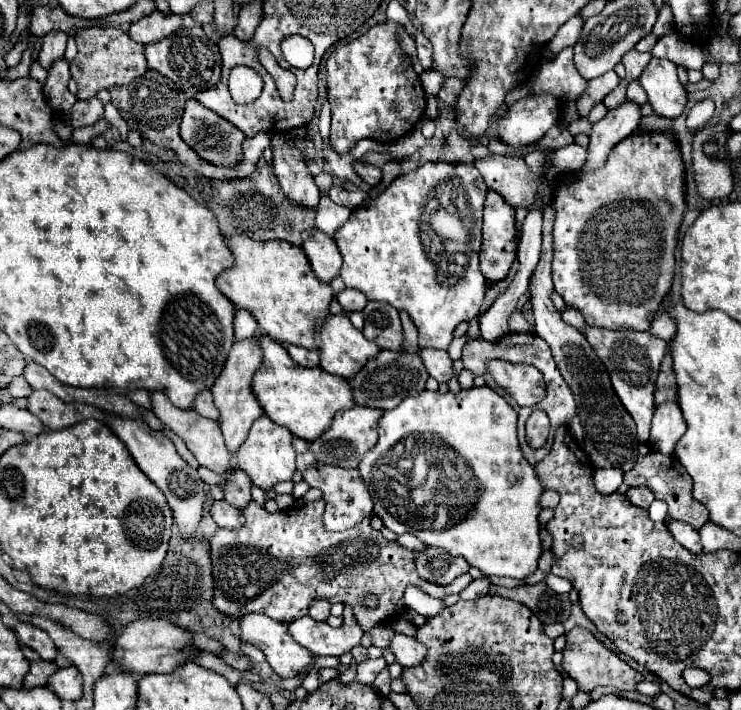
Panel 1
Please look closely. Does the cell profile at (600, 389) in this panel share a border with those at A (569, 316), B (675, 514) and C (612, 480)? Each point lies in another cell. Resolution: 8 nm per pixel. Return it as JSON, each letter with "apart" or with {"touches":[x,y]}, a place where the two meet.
{"A":{"touches":[568,323]},"B":{"touches":[633,466]},"C":{"touches":[610,467]}}

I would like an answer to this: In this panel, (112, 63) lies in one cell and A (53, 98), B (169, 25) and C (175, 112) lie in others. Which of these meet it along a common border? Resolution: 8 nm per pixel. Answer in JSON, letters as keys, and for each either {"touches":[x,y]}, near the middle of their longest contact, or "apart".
{"A":{"touches":[69,69]},"B":{"touches":[134,40]},"C":{"touches":[130,81]}}

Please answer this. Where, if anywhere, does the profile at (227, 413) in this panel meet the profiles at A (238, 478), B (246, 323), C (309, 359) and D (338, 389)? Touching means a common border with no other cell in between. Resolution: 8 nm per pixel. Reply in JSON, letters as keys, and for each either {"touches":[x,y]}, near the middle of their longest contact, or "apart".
{"A":"apart","B":{"touches":[247,337]},"C":"apart","D":{"touches":[254,375]}}

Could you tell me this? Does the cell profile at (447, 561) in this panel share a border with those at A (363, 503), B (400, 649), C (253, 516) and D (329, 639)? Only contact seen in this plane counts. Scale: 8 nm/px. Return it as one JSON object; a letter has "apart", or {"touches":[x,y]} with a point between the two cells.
{"A":"apart","B":"apart","C":{"touches":[433,582]},"D":"apart"}

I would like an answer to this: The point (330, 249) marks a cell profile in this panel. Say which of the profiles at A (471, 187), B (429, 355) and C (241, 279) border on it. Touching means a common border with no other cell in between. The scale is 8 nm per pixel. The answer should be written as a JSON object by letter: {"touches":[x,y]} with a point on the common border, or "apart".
{"A":{"touches":[340,254]},"B":"apart","C":{"touches":[311,267]}}

